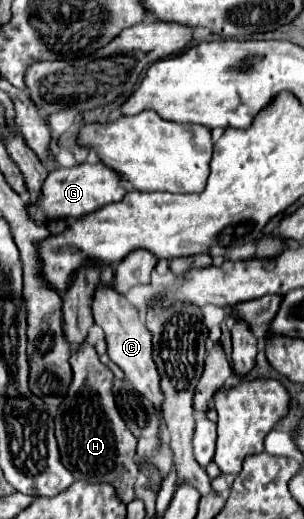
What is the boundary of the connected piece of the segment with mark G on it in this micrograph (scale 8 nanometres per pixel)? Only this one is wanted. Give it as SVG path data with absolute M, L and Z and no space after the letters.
M102 162L76 164L72 168L62 168L62 170L50 172L42 186L38 200L28 204L26 210L32 216L32 220L42 226L46 226L48 222L56 222L56 220L74 220L74 218L86 216L90 212L96 212L98 208L102 208L106 204L122 200L126 190L120 184L122 184L120 176L114 170L110 170L108 166L104 166Z

